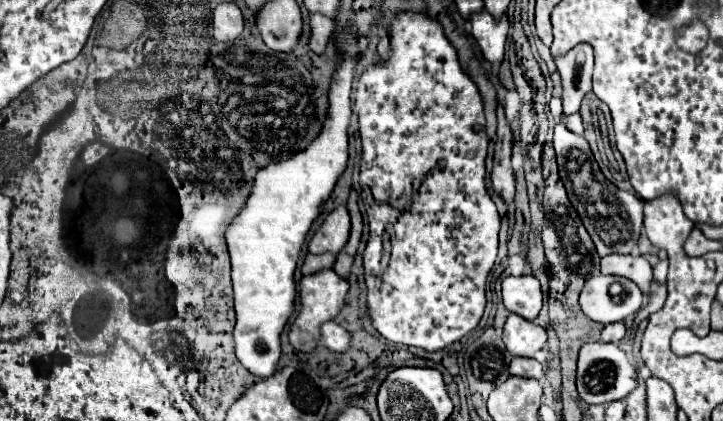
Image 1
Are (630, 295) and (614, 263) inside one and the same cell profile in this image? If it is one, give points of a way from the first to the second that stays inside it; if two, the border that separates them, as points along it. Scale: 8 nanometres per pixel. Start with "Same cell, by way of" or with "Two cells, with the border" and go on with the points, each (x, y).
Two cells, with the border (600, 273), (604, 275), (622, 276), (628, 278), (629, 280), (632, 280), (643, 291), (645, 298)

